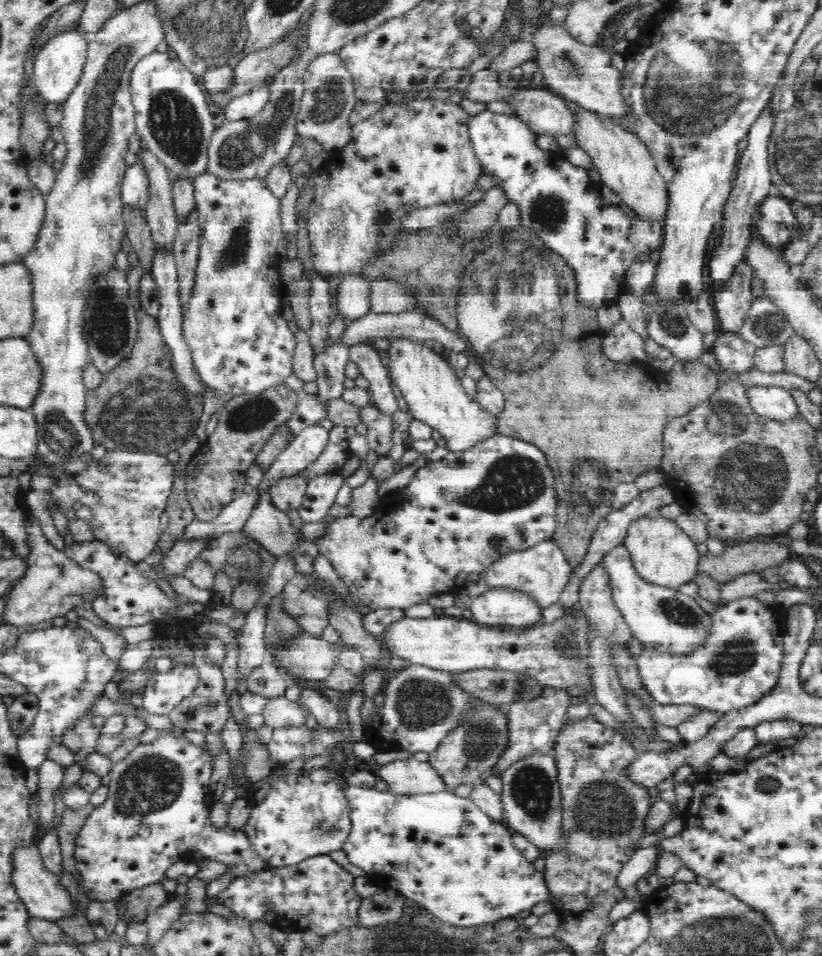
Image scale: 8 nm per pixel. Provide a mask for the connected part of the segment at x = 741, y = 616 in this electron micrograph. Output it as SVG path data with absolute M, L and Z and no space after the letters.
M744 596L732 600L726 606L714 604L711 617L711 634L706 643L696 652L686 656L669 655L669 652L648 652L644 650L637 660L640 679L654 703L693 704L719 714L737 711L750 706L766 696L778 684L784 654L784 637L786 636L785 609L774 603L758 602L755 596Z

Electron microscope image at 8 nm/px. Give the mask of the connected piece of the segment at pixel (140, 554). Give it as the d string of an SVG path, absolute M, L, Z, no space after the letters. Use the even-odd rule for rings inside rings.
M117 449L105 455L106 458L94 459L82 474L68 474L72 478L64 478L58 488L50 487L56 496L52 504L62 508L70 520L84 518L88 521L102 544L133 562L142 563L142 558L154 552L154 544L160 538L158 532L163 531L160 514L170 496L174 466L167 456L151 452ZM74 482L82 486L74 486Z

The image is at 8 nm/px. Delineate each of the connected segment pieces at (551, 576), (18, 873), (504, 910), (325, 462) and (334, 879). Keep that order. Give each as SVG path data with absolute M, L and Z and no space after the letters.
M552 538L536 544L532 549L502 554L495 564L480 574L478 582L468 582L462 592L474 600L476 596L482 596L484 592L508 588L512 592L526 592L531 596L531 600L535 600L540 608L545 609L559 602L572 572L573 568L569 566L560 546Z
M18 845L12 850L12 887L16 888L16 894L20 902L28 909L31 918L47 921L68 918L71 921L76 914L77 907L72 901L70 892L60 883L58 875L54 875L46 868L37 846Z
M344 784L344 795L349 803L351 830L342 846L350 862L366 871L381 891L393 888L404 898L416 901L441 922L454 926L490 924L530 910L534 904L549 900L560 908L559 900L548 890L543 873L518 851L512 843L511 830L502 822L482 812L470 798L460 798L454 790L427 795L400 796L390 790Z
M334 425L329 430L329 441L322 454L302 471L306 481L310 482L318 475L345 475L344 472L341 472L340 475L340 469L344 468L344 464L348 462L353 454L348 443L346 427L344 425Z
M318 855L294 866L274 868L267 871L258 871L256 874L246 875L243 878L234 877L227 888L225 888L218 897L219 904L228 906L236 915L244 916L248 920L262 920L268 912L273 912L272 924L274 930L283 930L284 932L304 932L312 930L314 934L322 937L342 931L358 925L358 908L362 897L354 888L354 875L345 871L344 868L332 860L329 855Z

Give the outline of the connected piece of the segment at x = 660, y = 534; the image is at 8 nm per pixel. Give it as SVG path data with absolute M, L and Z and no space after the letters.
M646 515L634 520L627 530L623 546L631 556L636 574L653 586L678 589L699 573L703 549L684 533L674 519L664 516L649 518Z

